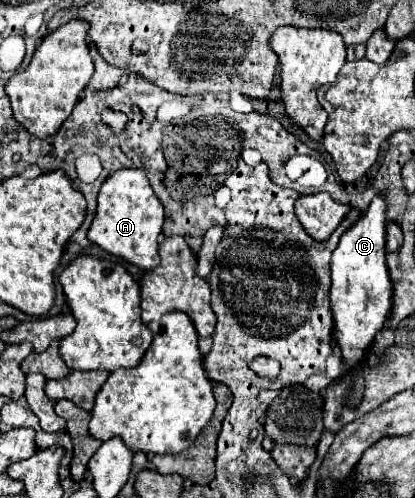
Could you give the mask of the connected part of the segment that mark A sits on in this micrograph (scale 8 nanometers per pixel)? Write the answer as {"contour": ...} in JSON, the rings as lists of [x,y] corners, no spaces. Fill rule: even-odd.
{"contour":[[[117,170],[99,190],[97,214],[87,238],[109,254],[125,258],[143,270],[151,270],[159,264],[159,234],[163,232],[163,222],[165,208],[153,194],[145,170]]]}

